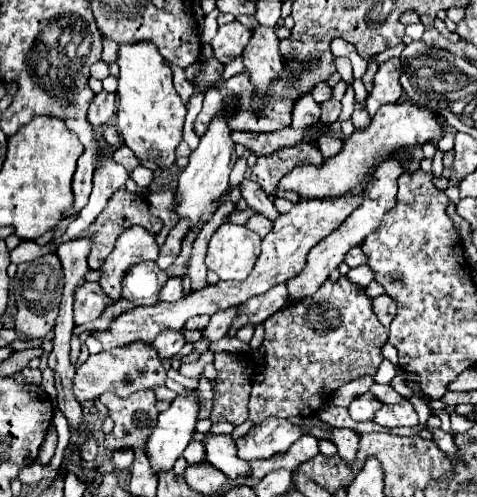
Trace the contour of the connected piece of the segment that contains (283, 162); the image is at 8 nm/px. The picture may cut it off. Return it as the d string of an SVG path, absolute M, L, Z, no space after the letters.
M298 143L296 147L282 147L280 151L276 151L276 155L258 157L256 165L252 167L250 179L256 181L268 195L286 197L292 203L296 203L298 195L296 193L284 193L284 191L280 193L276 189L276 183L280 181L280 177L284 177L296 165L300 165L300 163L320 165L322 159L324 159L322 153L316 149L316 145L310 145L310 143Z

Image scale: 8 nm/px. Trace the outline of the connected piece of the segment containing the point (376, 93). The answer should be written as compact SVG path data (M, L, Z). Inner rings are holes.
M390 59L380 65L376 77L374 77L374 89L366 99L366 109L370 115L374 115L382 105L386 103L396 103L402 95L402 85L400 85L400 59Z

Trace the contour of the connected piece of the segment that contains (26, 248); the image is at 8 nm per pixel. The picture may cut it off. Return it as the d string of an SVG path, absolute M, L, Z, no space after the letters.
M22 241L12 253L10 253L10 257L12 257L12 263L14 265L20 265L20 263L26 263L26 261L32 261L32 259L38 259L38 257L42 257L42 255L48 255L48 253L52 253L52 243L46 243L46 245L38 245L38 243L34 243L34 241Z

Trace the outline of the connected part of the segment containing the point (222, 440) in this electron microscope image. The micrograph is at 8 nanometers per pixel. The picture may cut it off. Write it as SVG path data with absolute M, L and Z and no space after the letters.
M230 435L206 437L204 445L206 445L206 461L212 463L222 473L226 473L230 479L248 475L250 461L244 461L236 455L236 443Z

